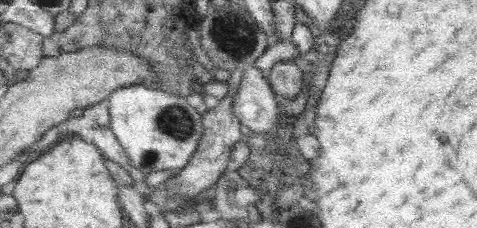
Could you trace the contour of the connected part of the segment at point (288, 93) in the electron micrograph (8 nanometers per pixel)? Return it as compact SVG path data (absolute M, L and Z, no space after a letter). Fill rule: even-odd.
M278 62L268 76L278 98L294 100L304 92L304 70L296 62Z

